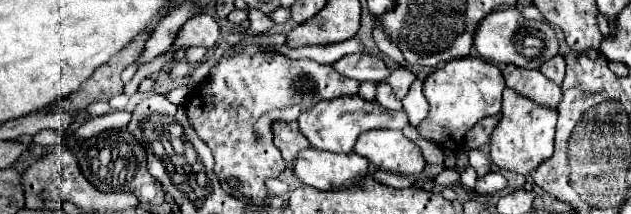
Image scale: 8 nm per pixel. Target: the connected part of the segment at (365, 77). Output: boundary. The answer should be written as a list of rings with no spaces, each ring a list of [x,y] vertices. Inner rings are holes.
[[[347,55],[347,57],[341,57],[339,61],[335,61],[333,67],[341,75],[353,77],[359,83],[363,83],[363,81],[379,83],[389,75],[387,65],[381,59],[377,59],[375,55]]]

